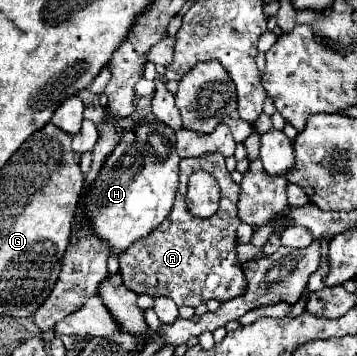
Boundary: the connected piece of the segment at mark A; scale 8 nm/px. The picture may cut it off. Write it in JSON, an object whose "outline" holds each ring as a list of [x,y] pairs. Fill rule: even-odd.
{"outline":[[[199,156],[199,158],[183,158],[181,160],[181,176],[179,190],[175,196],[175,204],[171,214],[163,220],[159,228],[155,228],[149,236],[133,242],[127,250],[119,254],[123,282],[135,294],[149,296],[167,296],[173,298],[177,306],[197,308],[199,304],[215,298],[219,302],[227,302],[241,292],[245,292],[245,278],[241,266],[237,264],[237,240],[235,230],[241,224],[237,220],[237,198],[239,186],[231,180],[231,174],[225,170],[223,156]],[[193,170],[211,172],[221,186],[221,202],[219,212],[207,220],[201,220],[187,212],[185,208],[185,192],[187,192],[187,176]]]}

